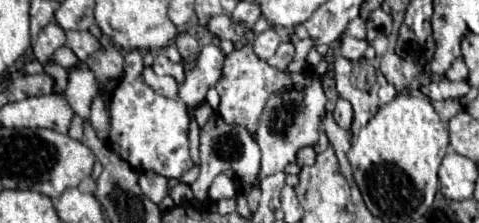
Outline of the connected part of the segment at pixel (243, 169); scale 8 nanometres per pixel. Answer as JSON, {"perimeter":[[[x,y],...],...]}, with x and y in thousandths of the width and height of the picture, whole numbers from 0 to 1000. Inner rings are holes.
{"perimeter":[[[445,511],[432,538],[432,556],[420,574],[420,655],[415,655],[415,682],[420,682],[415,753],[420,753],[420,771],[415,771],[415,798],[399,825],[403,879],[415,906],[432,897],[432,852],[436,852],[445,798],[453,780],[461,780],[461,771],[474,771],[474,762],[486,762],[511,825],[520,825],[528,843],[541,834],[541,717],[545,717],[545,682],[541,682],[541,655],[532,646],[532,619],[503,556],[478,556],[478,565],[470,565],[470,556],[474,547],[457,511]]]}

